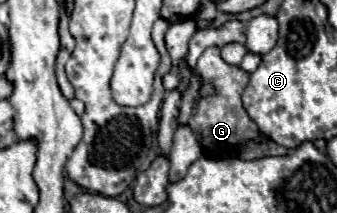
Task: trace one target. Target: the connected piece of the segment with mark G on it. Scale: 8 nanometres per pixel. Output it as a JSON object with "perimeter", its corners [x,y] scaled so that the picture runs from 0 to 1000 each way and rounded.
{"perimeter":[[[617,225],[588,282],[582,338],[593,347],[599,376],[611,376],[623,404],[635,404],[635,441],[611,451],[588,479],[582,535],[564,554],[558,592],[582,629],[605,732],[623,742],[653,742],[653,732],[706,732],[724,751],[754,751],[777,732],[843,732],[861,723],[855,695],[825,685],[807,667],[795,638],[783,638],[766,592],[742,563],[742,545],[718,507],[718,432],[742,376],[742,347],[724,338],[712,310],[688,310],[659,282],[647,225]]]}

